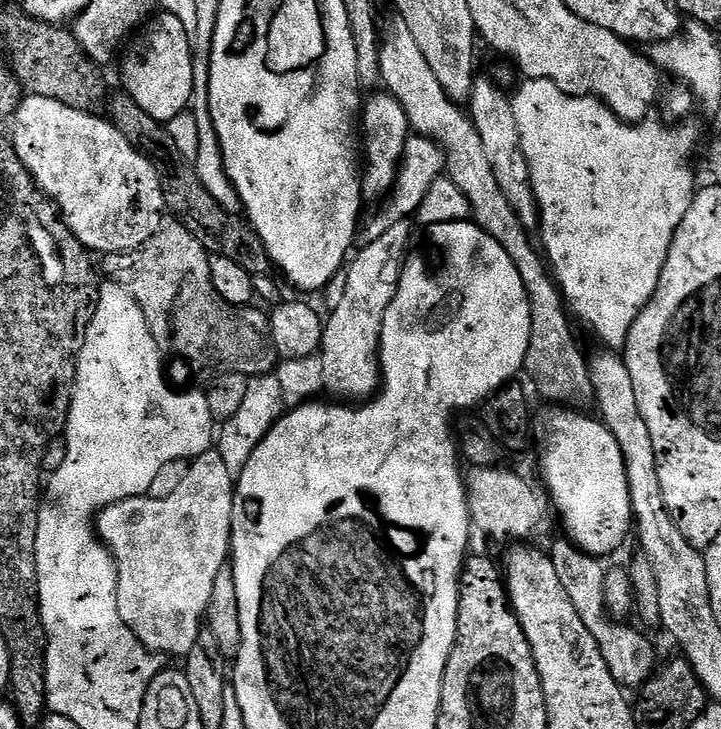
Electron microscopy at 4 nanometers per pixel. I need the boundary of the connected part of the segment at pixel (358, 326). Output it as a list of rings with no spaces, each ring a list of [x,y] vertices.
[[[409,219],[399,220],[382,234],[381,238],[369,241],[347,267],[348,281],[343,296],[335,301],[335,308],[327,317],[324,326],[324,337],[320,343],[318,353],[324,371],[324,386],[330,393],[337,392],[337,397],[347,398],[352,402],[360,402],[365,398],[376,395],[381,383],[380,374],[380,335],[382,334],[382,322],[384,321],[386,310],[393,304],[394,296],[400,285],[400,278],[403,272],[403,264],[412,245],[412,226]]]

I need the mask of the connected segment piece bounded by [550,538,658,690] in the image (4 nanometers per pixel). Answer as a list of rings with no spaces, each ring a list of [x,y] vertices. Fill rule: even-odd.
[[[568,538],[554,541],[550,555],[554,570],[558,570],[558,578],[562,578],[562,586],[566,586],[566,594],[570,594],[570,602],[574,602],[574,610],[578,610],[582,622],[586,622],[586,630],[594,634],[594,642],[598,642],[598,650],[602,650],[602,658],[606,658],[606,666],[610,666],[610,674],[614,674],[616,681],[628,690],[647,684],[658,668],[656,648],[638,629],[631,628],[631,623],[614,620],[609,615],[605,561],[577,548]]]

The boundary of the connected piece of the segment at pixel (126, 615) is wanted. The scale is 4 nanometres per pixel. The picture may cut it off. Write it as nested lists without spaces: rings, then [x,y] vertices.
[[[216,450],[203,452],[195,460],[191,461],[191,466],[192,469],[188,475],[188,480],[182,482],[182,486],[178,486],[178,490],[174,494],[170,494],[170,498],[153,500],[151,496],[145,494],[119,500],[100,511],[95,523],[100,539],[104,541],[104,545],[111,550],[112,556],[116,559],[119,576],[118,610],[122,614],[122,622],[126,622],[126,626],[136,635],[138,642],[142,646],[146,646],[150,651],[164,658],[167,658],[167,656],[184,658],[187,657],[190,650],[194,650],[194,646],[200,640],[200,633],[206,624],[210,596],[214,594],[214,580],[218,578],[220,571],[229,563],[230,549],[232,547],[232,515],[234,514],[234,502],[236,501],[237,477],[230,470],[230,466],[226,466],[226,462],[222,462],[220,453]]]

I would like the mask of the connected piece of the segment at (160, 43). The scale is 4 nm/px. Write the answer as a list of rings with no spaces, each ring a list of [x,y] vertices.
[[[161,11],[143,25],[142,31],[127,45],[123,53],[123,91],[130,98],[134,98],[134,102],[138,102],[138,106],[142,106],[142,110],[146,110],[146,114],[150,114],[150,118],[154,118],[159,124],[167,126],[191,105],[188,103],[191,102],[192,91],[196,88],[192,40],[193,37],[186,30],[186,26],[182,26],[179,18]]]

